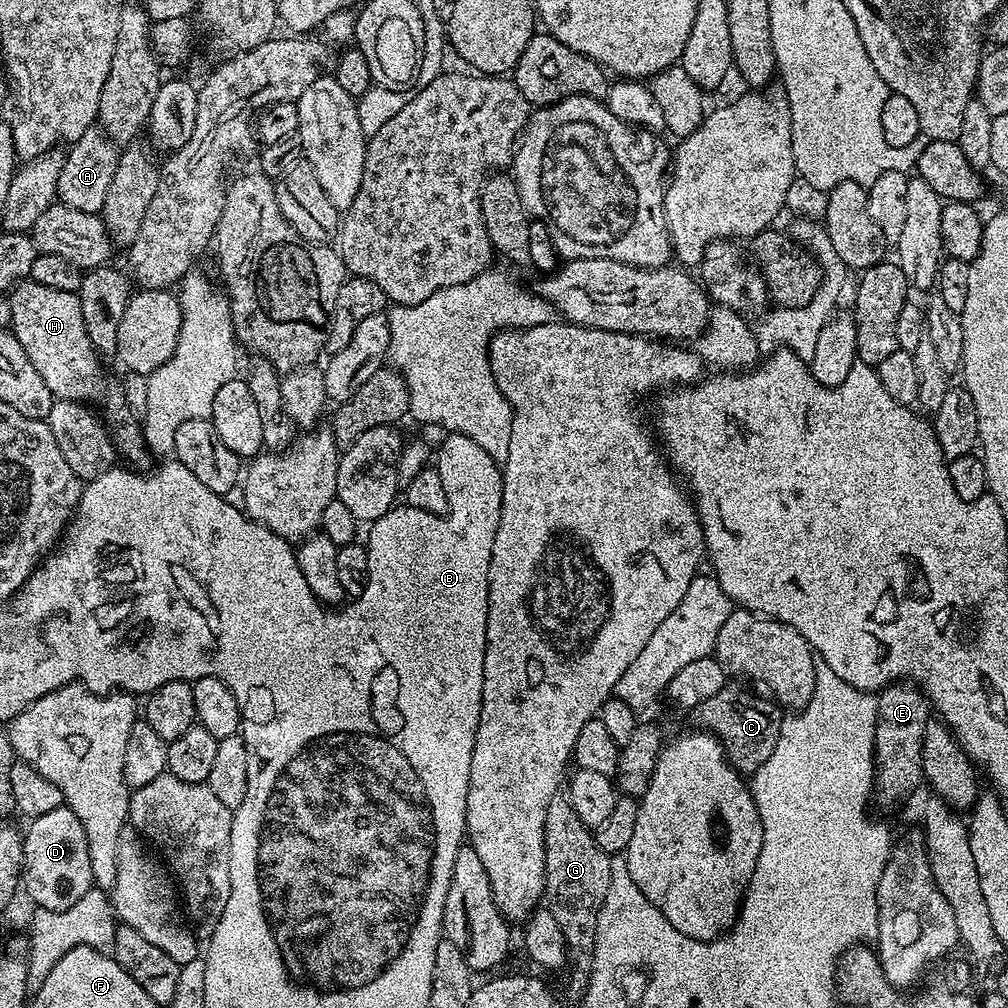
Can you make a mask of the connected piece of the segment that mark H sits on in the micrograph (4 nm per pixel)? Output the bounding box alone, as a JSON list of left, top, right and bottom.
[8,278,150,469]

